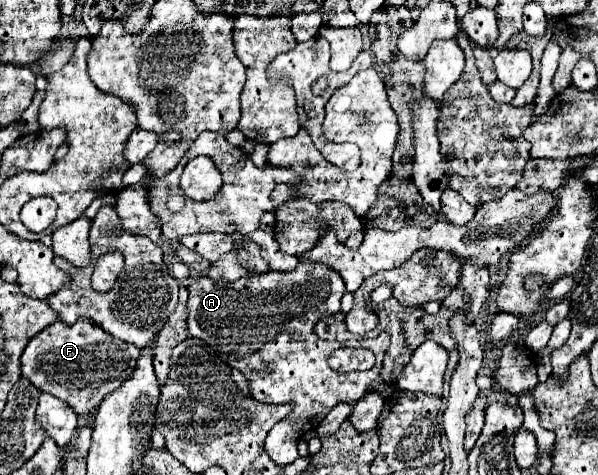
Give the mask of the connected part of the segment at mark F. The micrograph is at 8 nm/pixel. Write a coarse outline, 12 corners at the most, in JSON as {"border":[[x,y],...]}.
{"border":[[87,318],[55,322],[21,354],[41,392],[93,414],[141,348]]}

